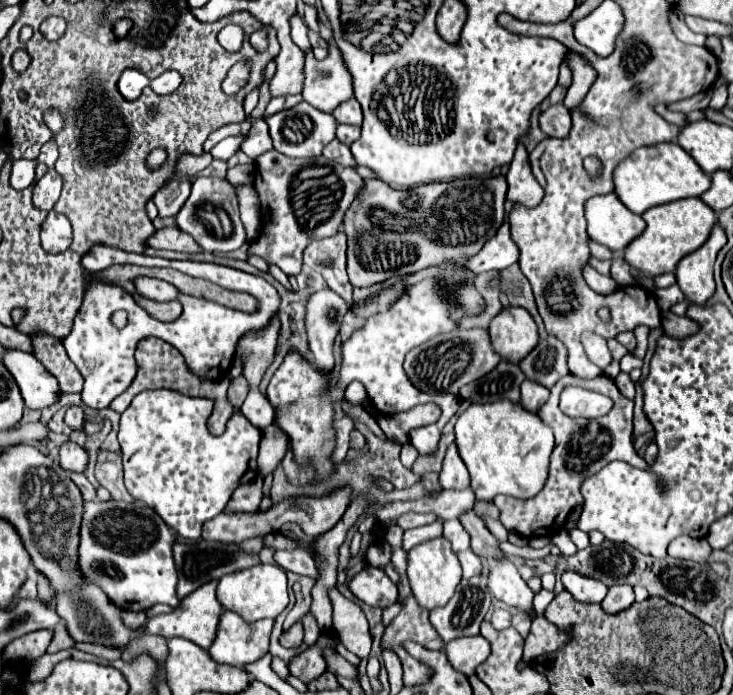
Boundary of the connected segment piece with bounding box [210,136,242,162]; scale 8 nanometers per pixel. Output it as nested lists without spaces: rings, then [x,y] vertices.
[[[230,136],[222,142],[218,142],[210,154],[216,158],[216,160],[222,160],[222,162],[228,162],[228,158],[238,150],[238,142],[242,142],[242,136]]]

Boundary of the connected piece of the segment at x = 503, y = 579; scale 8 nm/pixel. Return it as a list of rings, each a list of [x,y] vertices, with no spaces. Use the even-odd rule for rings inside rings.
[[[498,558],[490,564],[488,588],[494,598],[500,598],[506,606],[516,606],[524,614],[532,610],[534,592],[522,580],[520,572],[508,558]]]

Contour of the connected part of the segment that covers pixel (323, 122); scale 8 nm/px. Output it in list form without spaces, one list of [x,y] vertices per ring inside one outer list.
[[[300,102],[290,110],[282,110],[274,116],[266,118],[266,124],[270,126],[274,150],[278,150],[290,158],[316,158],[316,156],[320,156],[322,148],[334,138],[334,130],[336,130],[336,120],[332,114],[318,112],[306,102]]]

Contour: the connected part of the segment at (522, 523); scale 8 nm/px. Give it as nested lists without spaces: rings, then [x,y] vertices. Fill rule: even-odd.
[[[574,374],[562,376],[552,386],[552,394],[550,394],[548,402],[538,410],[538,416],[542,418],[544,424],[548,424],[554,430],[554,436],[556,436],[556,446],[554,446],[552,458],[550,458],[550,472],[548,472],[546,486],[530,500],[518,500],[512,496],[496,496],[496,500],[494,500],[496,508],[500,510],[500,520],[502,520],[504,528],[518,532],[526,538],[546,536],[564,526],[568,514],[576,506],[582,506],[582,502],[584,502],[582,494],[580,494],[582,476],[592,476],[614,460],[624,460],[624,462],[632,464],[634,468],[642,468],[642,470],[648,468],[646,460],[640,458],[632,446],[632,400],[624,398],[620,394],[620,390],[616,388],[614,380],[608,378],[606,374],[600,374],[592,380],[582,380]],[[564,386],[582,386],[582,388],[590,388],[600,394],[606,394],[614,402],[614,408],[606,416],[600,416],[594,420],[570,418],[564,412],[560,412],[560,408],[558,408],[558,396]]]

